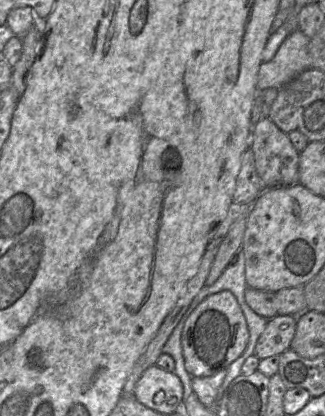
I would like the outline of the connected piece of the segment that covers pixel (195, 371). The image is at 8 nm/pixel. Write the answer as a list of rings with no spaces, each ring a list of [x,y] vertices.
[[[222,290],[209,295],[188,314],[181,333],[185,368],[192,377],[208,377],[226,370],[242,354],[248,339],[246,319],[234,294]]]

